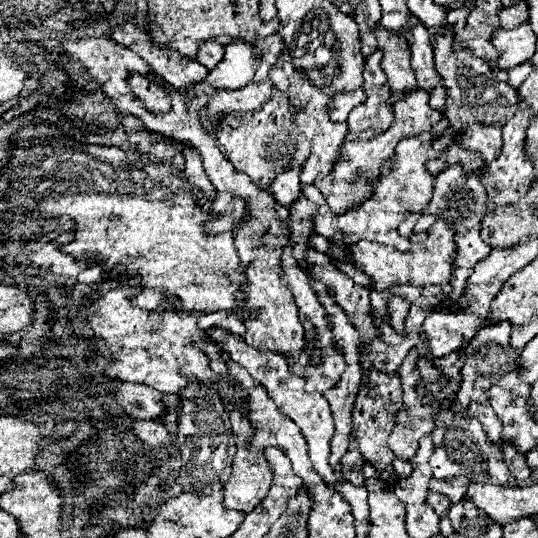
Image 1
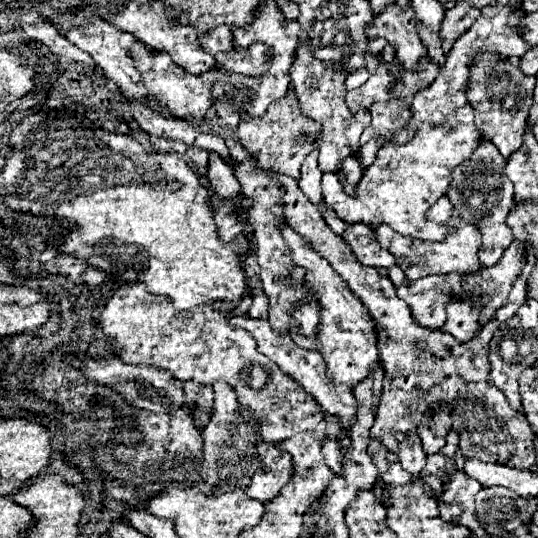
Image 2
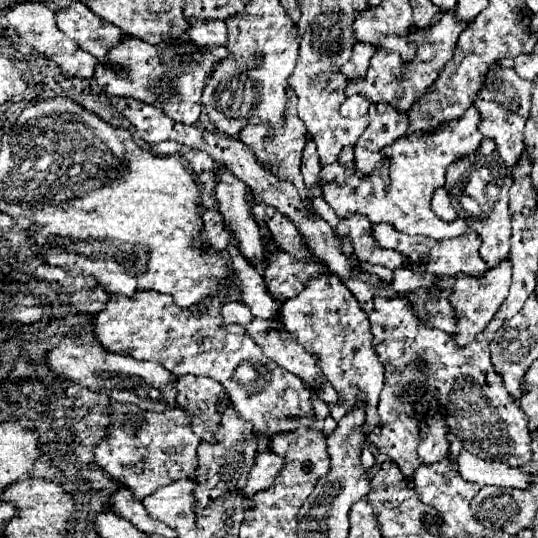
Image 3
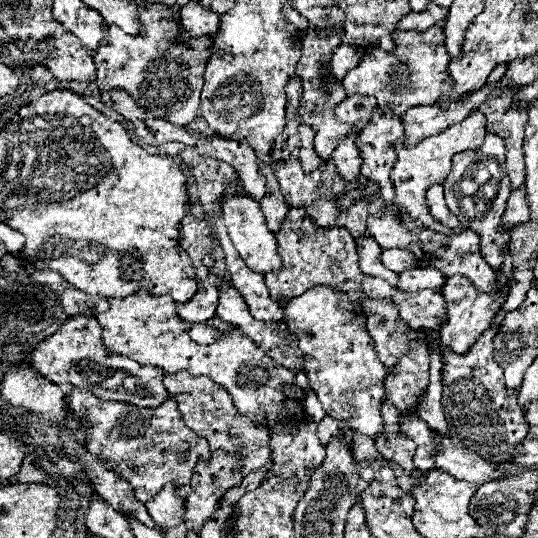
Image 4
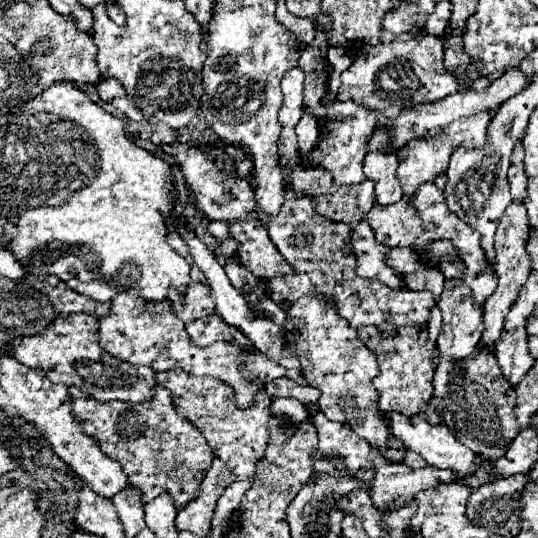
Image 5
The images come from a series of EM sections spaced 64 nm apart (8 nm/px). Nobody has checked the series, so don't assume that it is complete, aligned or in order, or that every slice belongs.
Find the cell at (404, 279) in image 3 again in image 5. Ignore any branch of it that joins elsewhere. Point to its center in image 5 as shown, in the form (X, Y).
(430, 278)

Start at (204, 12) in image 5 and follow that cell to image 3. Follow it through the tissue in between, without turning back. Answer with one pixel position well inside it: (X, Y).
(214, 33)

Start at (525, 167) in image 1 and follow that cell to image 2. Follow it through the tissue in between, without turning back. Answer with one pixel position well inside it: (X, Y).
(526, 169)

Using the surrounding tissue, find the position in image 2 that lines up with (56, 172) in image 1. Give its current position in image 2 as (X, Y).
(78, 169)

